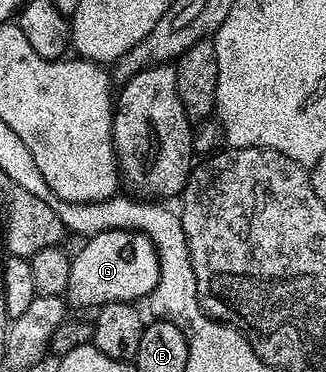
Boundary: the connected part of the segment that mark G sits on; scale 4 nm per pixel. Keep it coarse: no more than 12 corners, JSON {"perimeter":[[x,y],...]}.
{"perimeter":[[95,233],[66,297],[91,310],[147,298],[160,260],[145,233]]}

